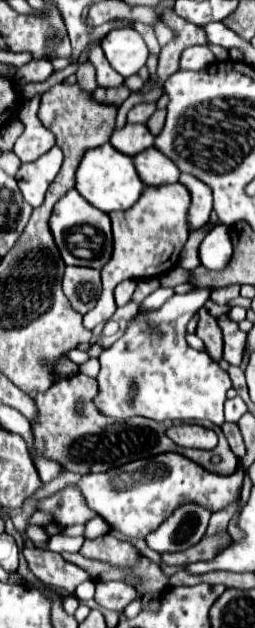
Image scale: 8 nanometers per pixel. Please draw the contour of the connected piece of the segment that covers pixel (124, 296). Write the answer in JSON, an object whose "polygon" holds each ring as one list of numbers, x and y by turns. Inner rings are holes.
{"polygon":[[123,280,115,288,115,302,117,302,117,306,127,304,131,300,131,296,133,296,133,290,135,290,135,280]]}

